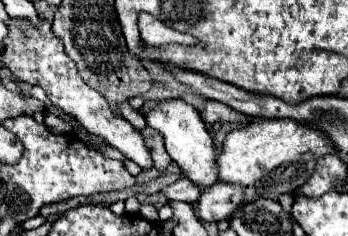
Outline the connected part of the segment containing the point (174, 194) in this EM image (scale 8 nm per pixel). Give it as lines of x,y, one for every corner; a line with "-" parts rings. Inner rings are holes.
179,178
177,182
173,182
171,186
163,188
163,194
167,196
167,200
179,200
179,202
195,202
199,198
199,188
189,182
187,178

